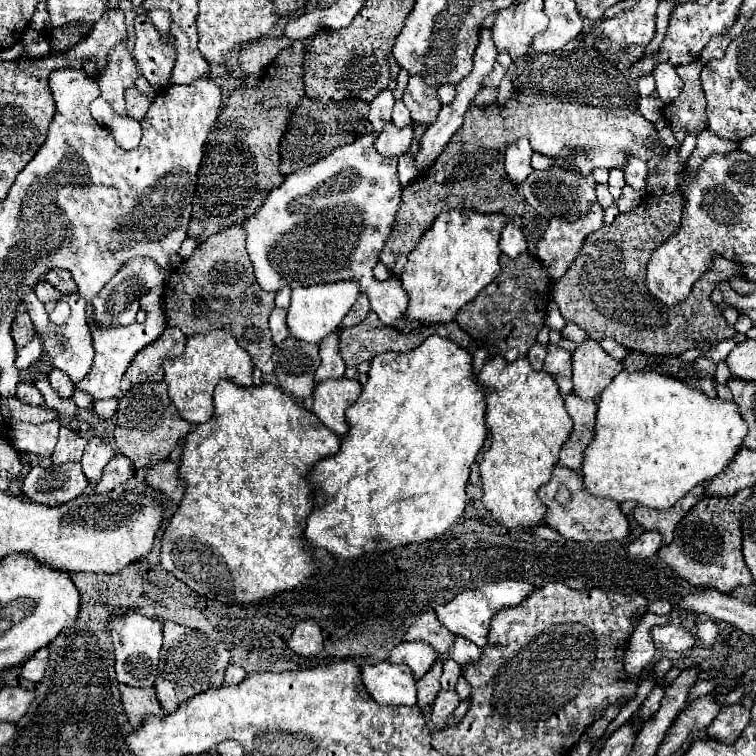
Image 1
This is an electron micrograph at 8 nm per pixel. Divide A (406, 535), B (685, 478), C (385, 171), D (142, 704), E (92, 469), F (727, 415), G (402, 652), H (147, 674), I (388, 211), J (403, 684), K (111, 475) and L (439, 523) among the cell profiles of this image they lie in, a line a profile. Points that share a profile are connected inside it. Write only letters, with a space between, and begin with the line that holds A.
A L
B F
C I
D
E
G
H
J
K

